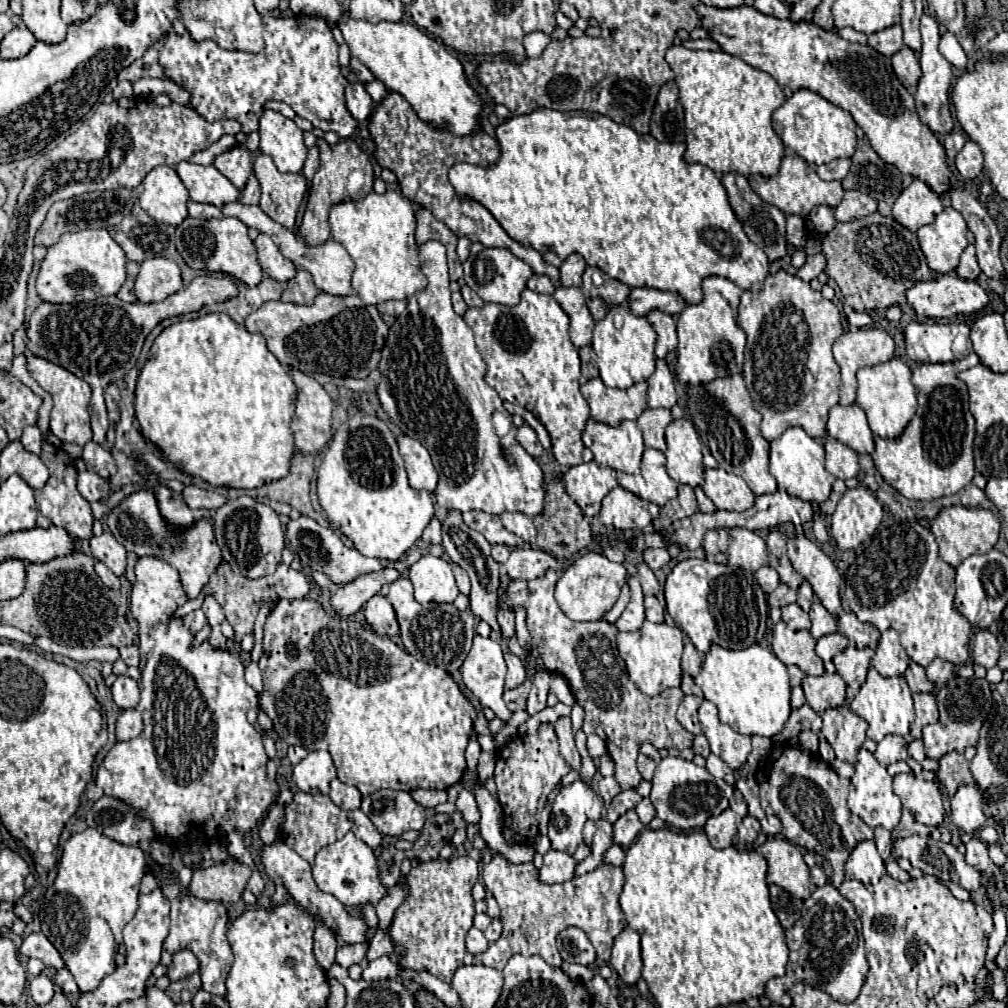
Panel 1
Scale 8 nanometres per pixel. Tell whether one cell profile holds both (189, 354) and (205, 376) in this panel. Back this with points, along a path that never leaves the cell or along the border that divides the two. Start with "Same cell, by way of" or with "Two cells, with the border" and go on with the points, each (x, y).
Same cell, by way of (202, 364)

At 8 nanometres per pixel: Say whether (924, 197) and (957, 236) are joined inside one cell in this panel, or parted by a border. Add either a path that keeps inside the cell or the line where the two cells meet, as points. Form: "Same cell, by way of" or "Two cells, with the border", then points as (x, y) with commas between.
Two cells, with the border (916, 233), (923, 225), (933, 223), (935, 217), (943, 211), (946, 204)

